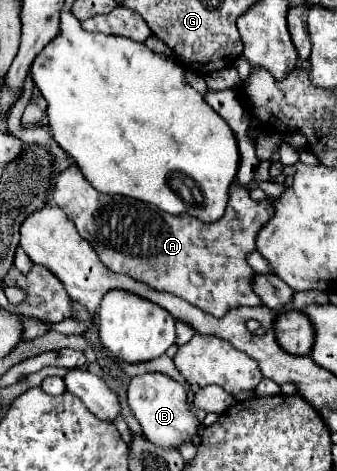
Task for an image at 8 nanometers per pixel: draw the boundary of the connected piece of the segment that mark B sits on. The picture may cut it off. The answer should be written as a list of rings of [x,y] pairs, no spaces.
[[[146,373],[142,377],[132,377],[128,383],[128,403],[134,417],[140,421],[144,437],[164,449],[180,449],[184,443],[192,443],[198,437],[202,421],[192,413],[186,391],[174,379],[162,373]]]

